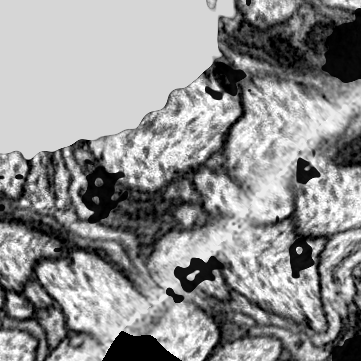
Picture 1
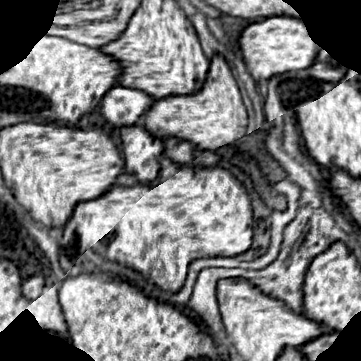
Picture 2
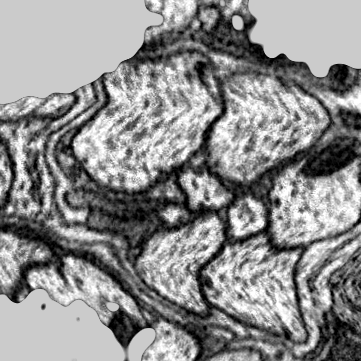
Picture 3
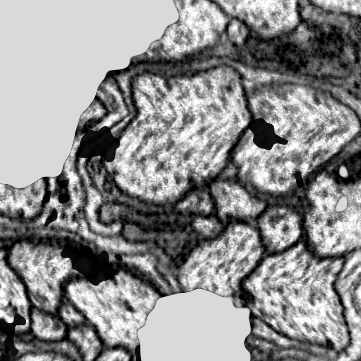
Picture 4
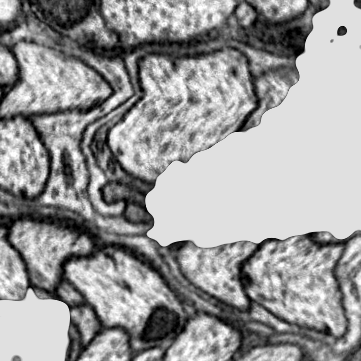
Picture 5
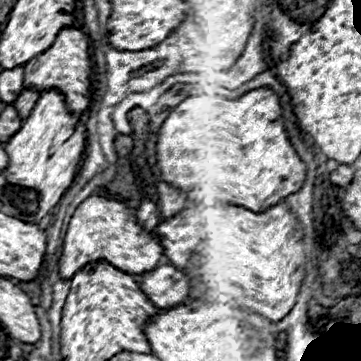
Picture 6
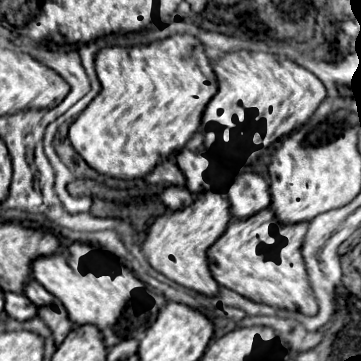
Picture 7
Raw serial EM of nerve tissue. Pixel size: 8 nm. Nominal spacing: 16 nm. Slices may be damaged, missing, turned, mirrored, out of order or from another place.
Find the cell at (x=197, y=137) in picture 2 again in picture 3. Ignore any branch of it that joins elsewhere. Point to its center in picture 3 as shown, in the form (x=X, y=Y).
(x=170, y=260)

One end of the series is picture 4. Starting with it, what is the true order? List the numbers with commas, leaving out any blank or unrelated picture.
4, 5, 6, 7, 3, 1, 2

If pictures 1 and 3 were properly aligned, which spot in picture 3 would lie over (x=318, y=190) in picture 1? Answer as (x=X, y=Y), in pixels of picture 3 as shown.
(x=290, y=202)

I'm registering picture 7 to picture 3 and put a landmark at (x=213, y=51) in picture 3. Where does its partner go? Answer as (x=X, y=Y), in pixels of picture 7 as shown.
(x=204, y=31)

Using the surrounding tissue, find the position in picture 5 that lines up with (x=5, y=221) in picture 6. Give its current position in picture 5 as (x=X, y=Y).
(x=175, y=348)

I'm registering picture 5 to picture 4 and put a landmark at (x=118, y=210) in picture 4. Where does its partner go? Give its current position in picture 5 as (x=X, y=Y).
(x=121, y=190)

